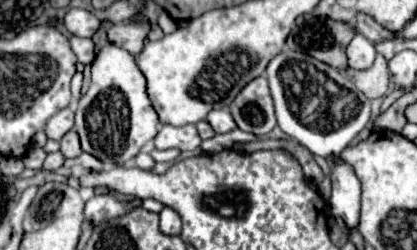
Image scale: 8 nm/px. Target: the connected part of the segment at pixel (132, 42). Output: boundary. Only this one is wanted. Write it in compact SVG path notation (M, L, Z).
M124 22L124 24L114 24L108 30L108 40L124 50L128 50L130 54L138 56L138 52L142 52L144 42L148 38L150 32L150 22Z

